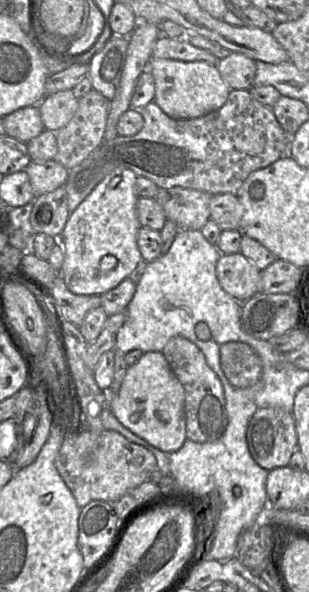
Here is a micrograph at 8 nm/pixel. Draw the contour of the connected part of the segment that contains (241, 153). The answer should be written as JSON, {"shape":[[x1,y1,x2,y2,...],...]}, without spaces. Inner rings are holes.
{"shape":[[230,90,228,98,225,104,217,111,210,112,202,117,193,119,174,119,167,116,155,102,150,102,142,109,139,109,143,119,143,128,133,136,117,136,113,140,104,142,97,146,80,164,76,165,72,169,69,169,68,177,65,182,65,190,67,194,68,210,71,213,77,206,90,194,95,186,100,183,106,175,111,173,118,167,125,167,132,170,137,176,142,176,153,181,159,188,169,189,173,187,181,187,185,189,194,189,204,191,212,195,231,193,237,195,244,180,250,173,255,170,267,167,275,161,288,155,288,147,290,144,290,137,284,132,281,125,278,123,271,108,258,102,250,93,249,90]]}

